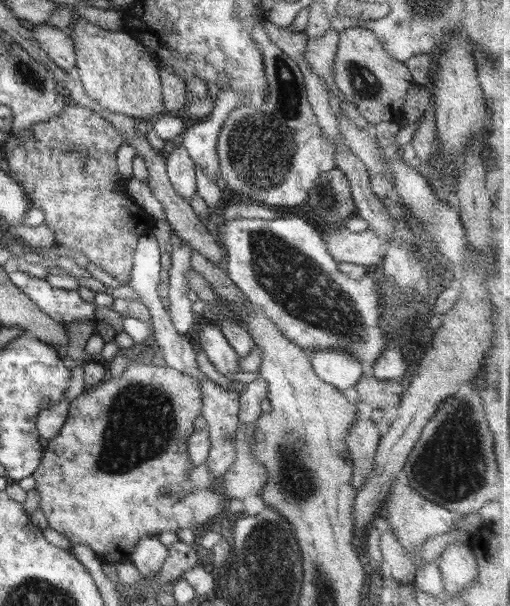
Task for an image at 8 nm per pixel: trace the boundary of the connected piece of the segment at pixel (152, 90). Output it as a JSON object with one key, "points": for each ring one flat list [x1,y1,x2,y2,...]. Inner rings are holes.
{"points":[[81,17,75,21,70,37,74,42,76,52,74,75,78,76,85,92,99,103,101,109,120,113,137,121,154,120,166,113,159,69,154,64,154,59,150,56,148,48,144,48,144,44,140,44,138,38,134,38,124,29,119,31,106,30]]}

